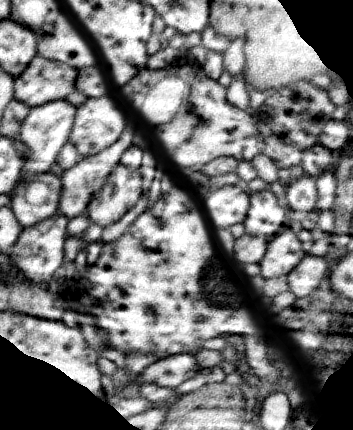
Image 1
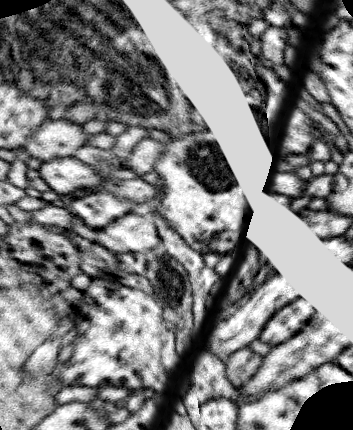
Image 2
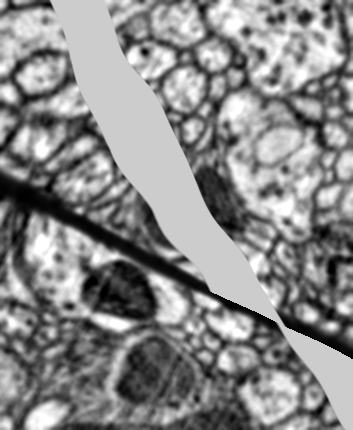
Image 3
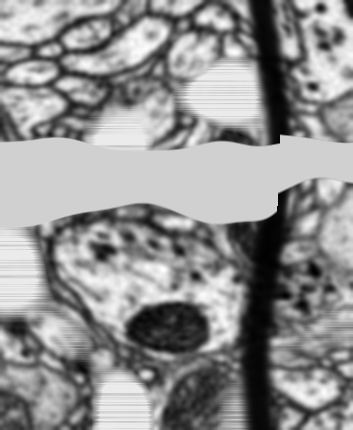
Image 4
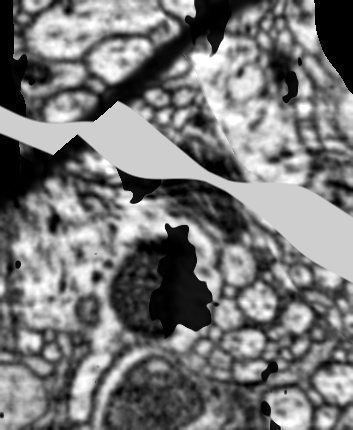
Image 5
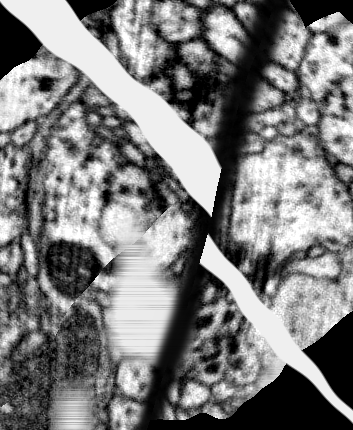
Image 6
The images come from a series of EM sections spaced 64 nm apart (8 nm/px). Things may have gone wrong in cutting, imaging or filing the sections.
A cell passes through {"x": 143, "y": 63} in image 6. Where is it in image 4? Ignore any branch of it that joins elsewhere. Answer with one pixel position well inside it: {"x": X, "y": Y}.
{"x": 31, "y": 105}

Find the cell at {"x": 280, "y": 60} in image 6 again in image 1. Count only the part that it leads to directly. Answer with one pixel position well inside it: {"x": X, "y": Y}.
{"x": 42, "y": 83}

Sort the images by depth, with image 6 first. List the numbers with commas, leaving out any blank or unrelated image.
6, 2, 4, 3, 1, 5

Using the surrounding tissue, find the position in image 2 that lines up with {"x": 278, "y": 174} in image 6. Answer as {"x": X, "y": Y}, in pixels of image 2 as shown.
{"x": 157, "y": 346}

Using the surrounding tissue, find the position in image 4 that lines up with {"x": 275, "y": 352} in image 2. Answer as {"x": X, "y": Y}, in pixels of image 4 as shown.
{"x": 103, "y": 11}

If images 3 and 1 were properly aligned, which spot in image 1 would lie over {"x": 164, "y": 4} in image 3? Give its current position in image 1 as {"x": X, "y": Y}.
{"x": 17, "y": 81}

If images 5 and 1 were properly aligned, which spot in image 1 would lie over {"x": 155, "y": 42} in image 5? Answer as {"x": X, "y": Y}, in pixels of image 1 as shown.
{"x": 13, "y": 128}

